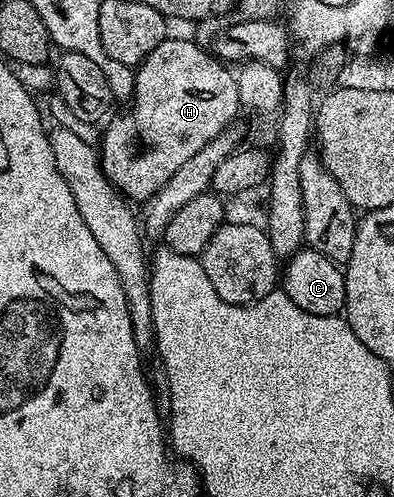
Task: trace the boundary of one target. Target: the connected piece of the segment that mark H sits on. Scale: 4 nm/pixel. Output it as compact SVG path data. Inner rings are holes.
M177 37L174 41L161 41L159 47L155 47L155 51L151 51L151 55L136 66L130 109L118 121L110 120L104 126L105 138L99 144L101 169L107 175L109 184L114 185L130 202L148 202L175 175L175 171L183 167L183 163L203 151L211 139L226 132L232 126L229 124L233 116L239 113L241 100L236 76L228 64L218 60L210 50L209 53L193 39L184 41Z

